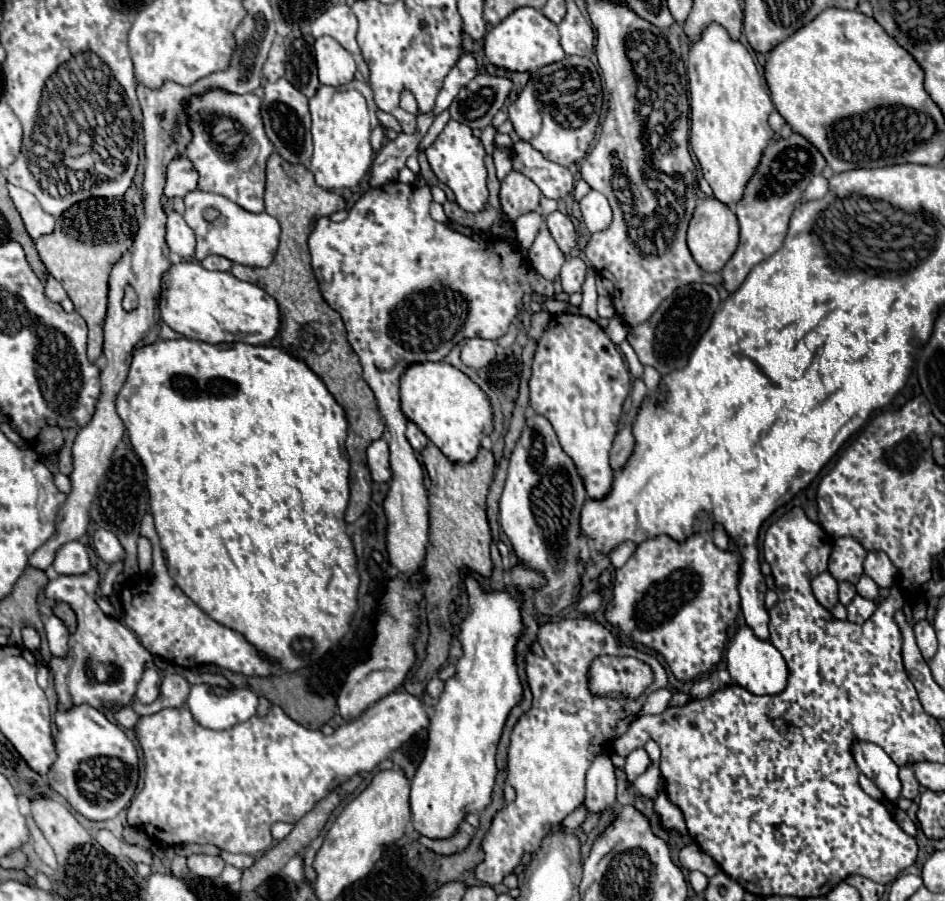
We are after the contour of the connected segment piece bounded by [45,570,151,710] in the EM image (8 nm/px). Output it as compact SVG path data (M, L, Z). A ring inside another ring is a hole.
M91 570L83 576L57 576L45 586L47 598L63 600L77 616L77 632L71 634L67 658L53 658L49 664L55 672L55 690L61 710L73 706L73 702L89 704L99 710L103 710L99 706L101 700L129 704L135 696L137 678L141 678L145 664L151 662L151 654L141 646L135 632L101 612L95 600L97 584L99 576Z

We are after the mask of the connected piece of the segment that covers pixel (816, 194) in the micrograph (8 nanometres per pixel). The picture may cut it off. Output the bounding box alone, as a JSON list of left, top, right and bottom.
[805,176,827,200]

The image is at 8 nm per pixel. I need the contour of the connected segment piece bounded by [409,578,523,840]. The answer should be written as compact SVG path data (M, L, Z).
M467 578L465 586L469 592L471 610L463 620L459 632L459 640L463 644L463 656L457 662L455 676L447 680L445 692L435 704L425 758L411 780L409 806L413 814L413 828L419 836L433 838L433 840L451 838L467 814L483 812L491 804L491 792L497 776L497 764L495 764L497 742L501 738L501 730L505 726L511 708L521 698L521 680L515 666L515 642L523 626L519 614L521 602L515 600L509 592L485 592L473 578Z

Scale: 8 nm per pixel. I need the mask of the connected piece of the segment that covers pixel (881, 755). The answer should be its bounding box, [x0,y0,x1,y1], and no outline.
[851,740,901,802]

